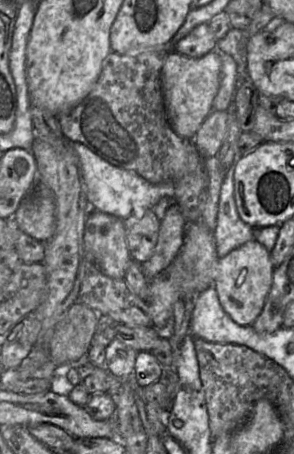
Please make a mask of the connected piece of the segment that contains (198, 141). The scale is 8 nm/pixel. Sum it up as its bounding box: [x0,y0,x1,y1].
[191,110,228,159]

